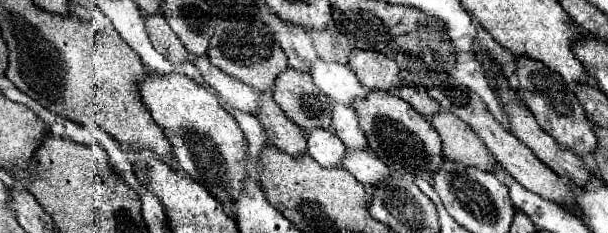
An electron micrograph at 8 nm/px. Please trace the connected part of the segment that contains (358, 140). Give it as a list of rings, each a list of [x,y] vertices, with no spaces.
[[[333,103],[331,109],[331,127],[333,133],[349,147],[349,149],[367,149],[367,139],[359,129],[357,115],[349,105]]]

